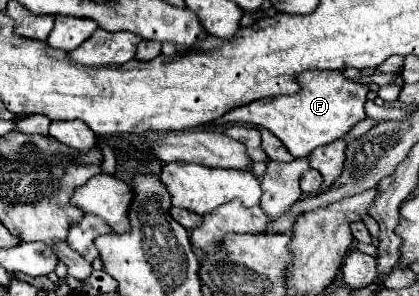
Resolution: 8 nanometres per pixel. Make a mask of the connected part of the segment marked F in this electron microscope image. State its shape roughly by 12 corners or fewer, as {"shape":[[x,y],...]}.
{"shape":[[307,70],[301,92],[255,100],[219,124],[271,130],[293,158],[365,118],[367,86]]}

